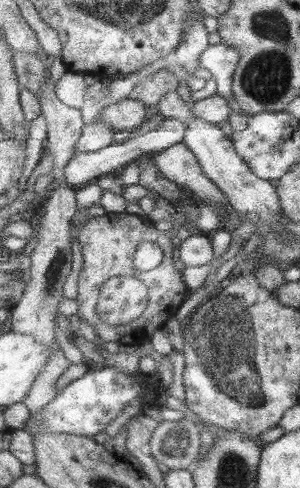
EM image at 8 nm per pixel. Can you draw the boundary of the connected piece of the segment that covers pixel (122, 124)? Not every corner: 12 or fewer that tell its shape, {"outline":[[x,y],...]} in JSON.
{"outline":[[127,99],[98,120],[119,132],[147,123],[155,108]]}

